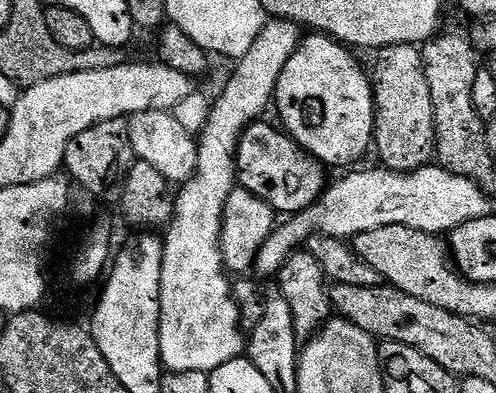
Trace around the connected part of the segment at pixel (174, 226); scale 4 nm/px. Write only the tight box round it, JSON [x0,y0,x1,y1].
[160,19,302,375]

